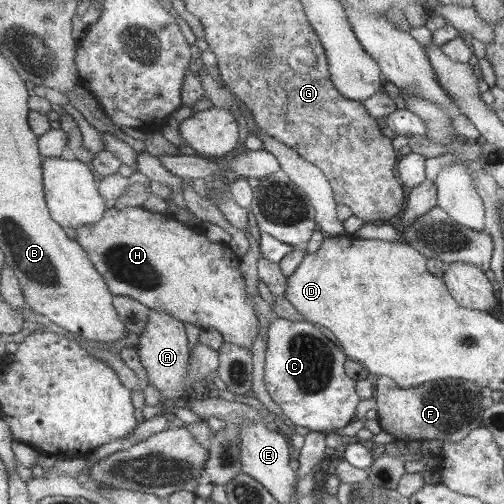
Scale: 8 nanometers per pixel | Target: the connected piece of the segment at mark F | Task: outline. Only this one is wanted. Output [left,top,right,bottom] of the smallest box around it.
[374,377,485,442]

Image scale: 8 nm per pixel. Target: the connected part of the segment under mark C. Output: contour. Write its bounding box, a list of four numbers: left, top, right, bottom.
[264,317,362,433]

